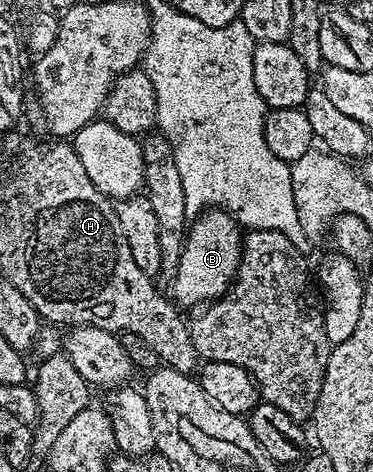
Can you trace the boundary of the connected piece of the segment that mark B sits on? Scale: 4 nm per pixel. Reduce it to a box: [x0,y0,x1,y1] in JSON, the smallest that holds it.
[169,208,245,307]

